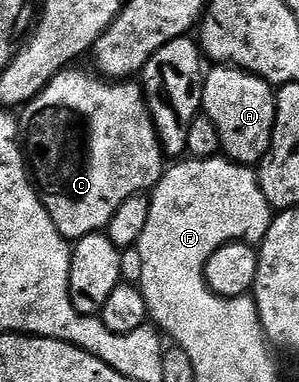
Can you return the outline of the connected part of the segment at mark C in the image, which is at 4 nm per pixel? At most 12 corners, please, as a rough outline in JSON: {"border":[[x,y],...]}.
{"border":[[58,73],[25,106],[33,177],[68,239],[154,189],[142,84]]}

